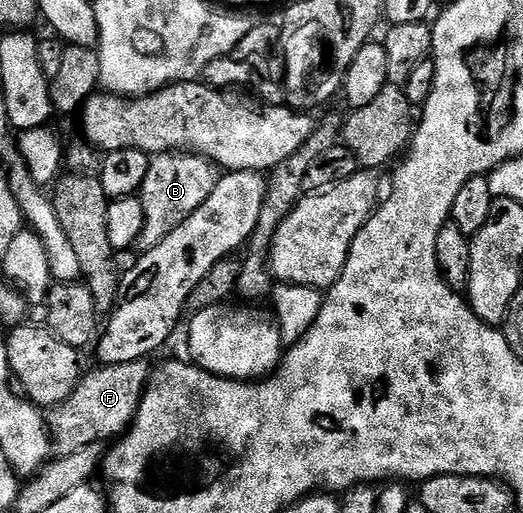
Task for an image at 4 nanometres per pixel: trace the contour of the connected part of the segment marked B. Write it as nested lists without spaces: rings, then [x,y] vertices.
[[[161,152],[150,159],[150,170],[146,170],[146,182],[139,190],[144,226],[140,230],[138,241],[141,249],[158,246],[172,230],[196,210],[211,196],[221,173],[217,165],[205,156],[194,156],[191,152]]]

